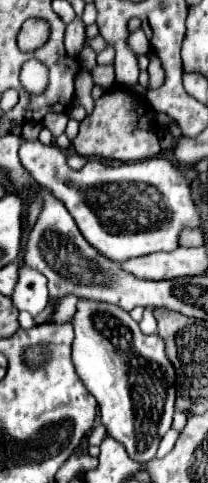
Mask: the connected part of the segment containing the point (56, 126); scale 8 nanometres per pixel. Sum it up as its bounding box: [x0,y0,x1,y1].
[48,113,68,138]

